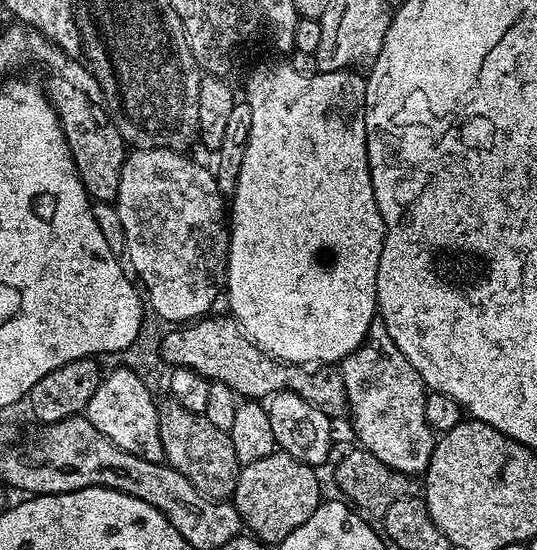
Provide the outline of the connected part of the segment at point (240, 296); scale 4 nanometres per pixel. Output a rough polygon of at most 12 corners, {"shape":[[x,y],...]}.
{"shape":[[359,70],[248,79],[231,318],[336,365],[377,318]]}

